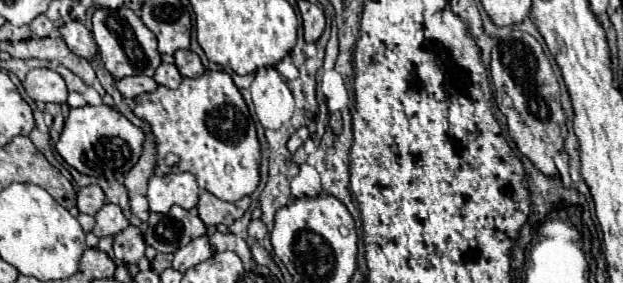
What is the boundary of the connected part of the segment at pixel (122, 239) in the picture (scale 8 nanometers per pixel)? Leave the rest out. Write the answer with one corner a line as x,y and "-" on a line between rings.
127,226
115,236
113,254
127,264
137,264
137,260
145,256
145,240
137,226

